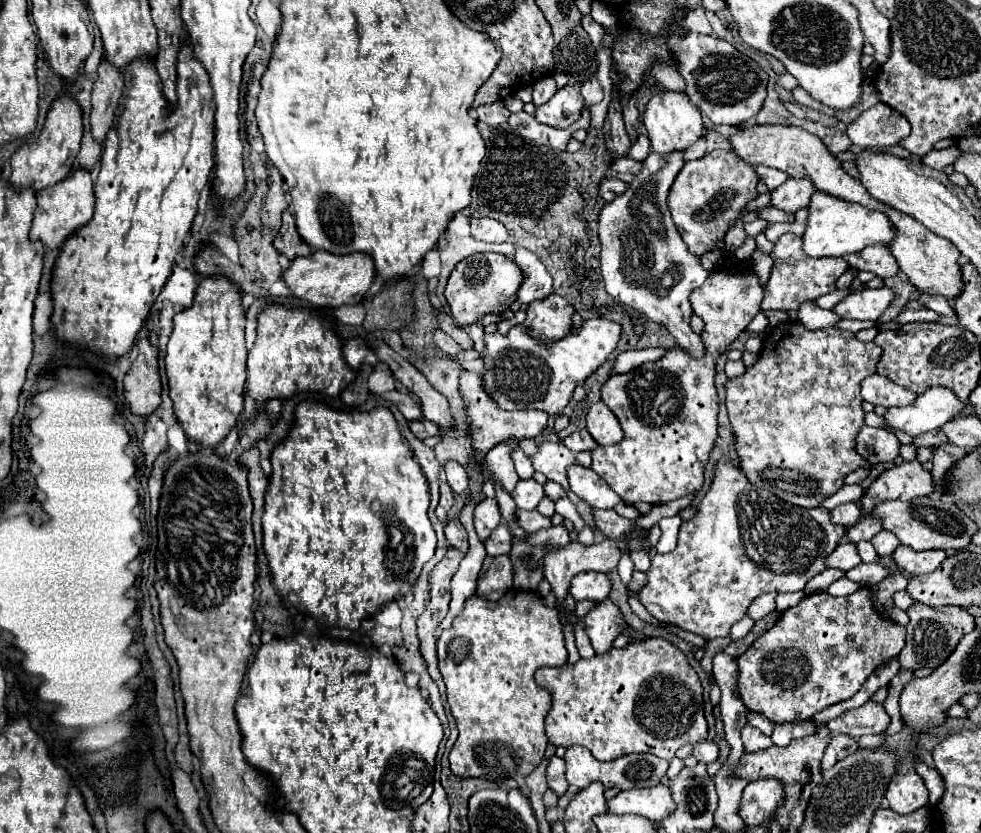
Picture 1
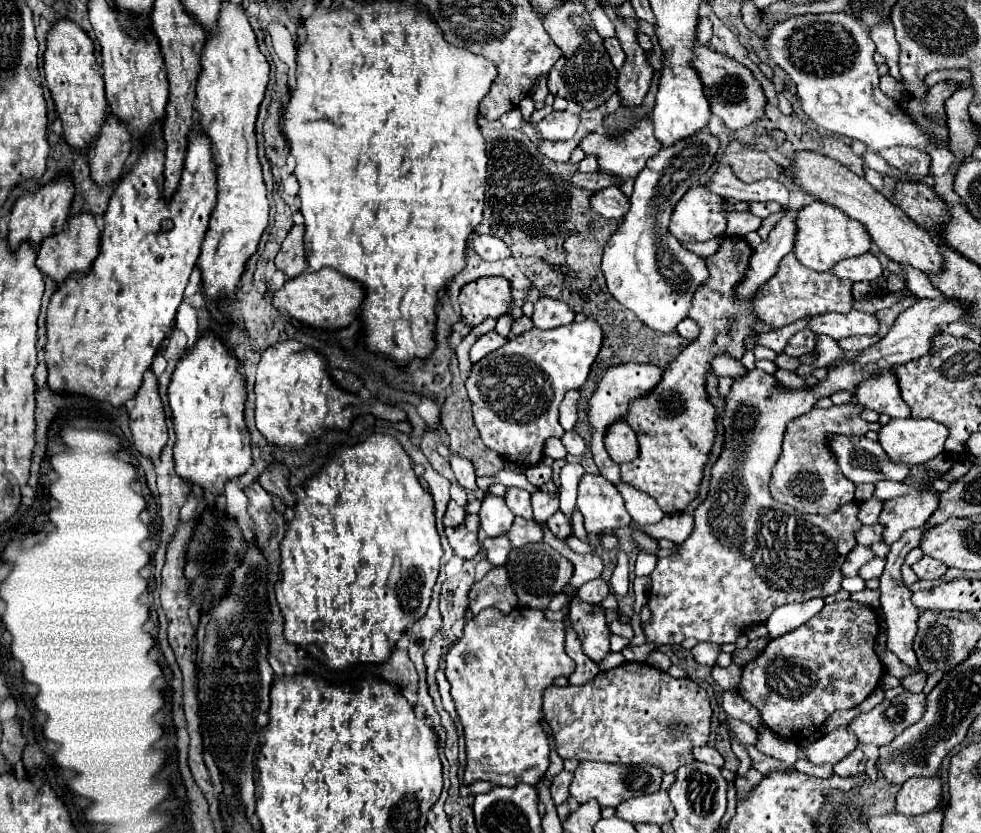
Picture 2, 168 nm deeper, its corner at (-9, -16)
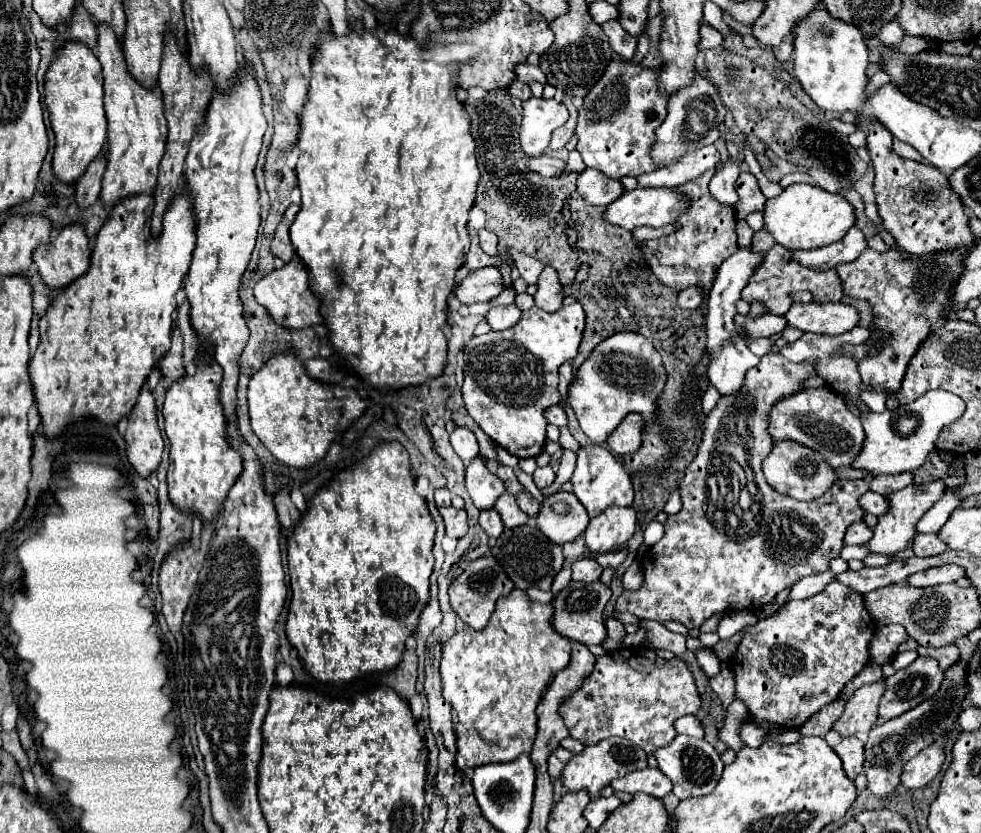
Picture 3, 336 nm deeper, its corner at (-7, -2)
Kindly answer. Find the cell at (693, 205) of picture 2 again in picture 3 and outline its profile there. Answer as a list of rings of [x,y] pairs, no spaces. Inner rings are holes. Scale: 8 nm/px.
[[[637,188],[625,192],[605,210],[605,220],[625,230],[639,226],[661,228],[675,222],[687,210],[687,200],[671,188]]]

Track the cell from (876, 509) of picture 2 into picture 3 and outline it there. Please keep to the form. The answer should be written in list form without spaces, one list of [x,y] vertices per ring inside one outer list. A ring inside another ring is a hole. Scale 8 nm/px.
[[[905,472],[905,474],[895,474],[895,476],[889,476],[889,474],[881,474],[881,476],[875,476],[871,480],[871,492],[877,492],[877,494],[891,494],[895,490],[901,490],[905,488],[907,484],[913,482],[913,474],[911,472]]]

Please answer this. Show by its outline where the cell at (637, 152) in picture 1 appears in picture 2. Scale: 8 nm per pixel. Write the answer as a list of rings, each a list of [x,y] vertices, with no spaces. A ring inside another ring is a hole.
[[[643,118],[639,122],[635,122],[635,126],[625,134],[616,137],[607,137],[603,134],[589,134],[581,140],[579,144],[583,148],[585,154],[592,154],[598,157],[599,173],[608,173],[616,176],[619,182],[616,186],[621,186],[623,182],[629,178],[635,179],[639,172],[645,166],[645,160],[648,160],[659,152],[661,144],[654,136],[653,123],[649,118]]]

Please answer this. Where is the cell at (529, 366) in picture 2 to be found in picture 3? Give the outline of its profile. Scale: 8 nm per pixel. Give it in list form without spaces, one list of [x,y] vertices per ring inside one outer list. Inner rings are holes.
[[[579,302],[545,314],[535,306],[505,332],[475,336],[463,350],[463,402],[469,416],[501,448],[517,458],[535,458],[545,446],[545,408],[559,404],[557,368],[577,356],[585,330],[585,310]]]

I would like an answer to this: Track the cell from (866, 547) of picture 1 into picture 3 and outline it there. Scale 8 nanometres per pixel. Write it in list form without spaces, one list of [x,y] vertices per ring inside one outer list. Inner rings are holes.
[[[845,546],[841,552],[841,558],[849,562],[849,560],[863,560],[869,554],[871,554],[869,546]]]

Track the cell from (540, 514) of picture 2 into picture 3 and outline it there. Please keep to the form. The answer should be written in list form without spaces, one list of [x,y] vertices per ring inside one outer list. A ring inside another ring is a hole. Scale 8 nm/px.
[[[551,466],[537,468],[535,474],[533,474],[533,480],[535,480],[537,488],[547,488],[547,486],[551,486],[555,482],[555,472],[551,470]]]

